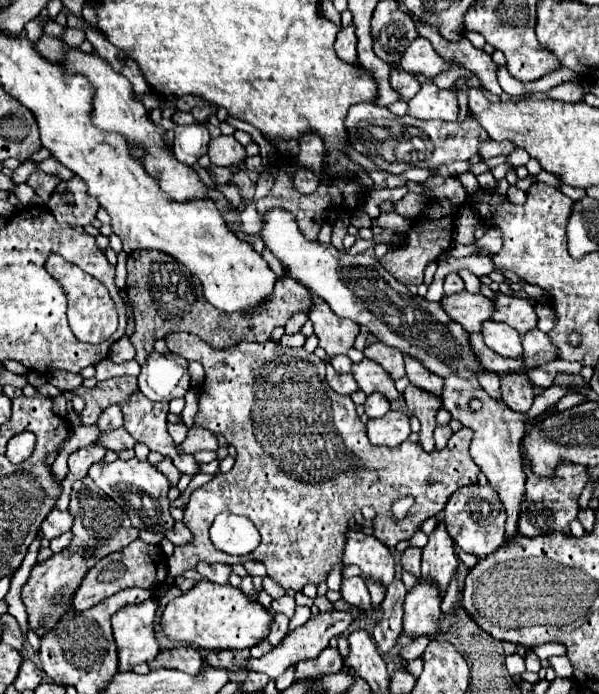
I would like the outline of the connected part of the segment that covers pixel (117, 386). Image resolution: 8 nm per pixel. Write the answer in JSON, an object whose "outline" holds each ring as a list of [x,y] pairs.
{"outline":[[[129,375],[114,377],[108,382],[98,382],[96,388],[86,388],[86,386],[76,388],[74,394],[86,400],[86,406],[82,410],[82,424],[84,426],[96,424],[100,414],[108,406],[118,404],[120,400],[127,400],[130,392],[136,390],[138,390],[137,378]]]}

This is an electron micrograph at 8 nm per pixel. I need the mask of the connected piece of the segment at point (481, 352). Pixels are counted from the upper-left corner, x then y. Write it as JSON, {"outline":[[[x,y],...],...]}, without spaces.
{"outline":[[[470,334],[470,340],[472,340],[472,348],[474,348],[480,364],[484,364],[484,368],[488,368],[488,372],[510,372],[510,370],[520,368],[518,360],[508,360],[508,358],[502,358],[500,354],[496,354],[496,352],[492,352],[484,344],[482,334]]]}

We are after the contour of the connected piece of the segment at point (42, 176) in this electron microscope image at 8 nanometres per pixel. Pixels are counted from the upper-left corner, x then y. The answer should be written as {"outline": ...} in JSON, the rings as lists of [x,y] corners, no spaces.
{"outline":[[[42,170],[32,172],[30,178],[26,180],[26,184],[28,184],[44,202],[48,202],[48,196],[54,192],[54,188],[56,188],[58,182],[60,182],[60,180],[58,180],[56,176],[50,176],[50,174],[42,172]]]}

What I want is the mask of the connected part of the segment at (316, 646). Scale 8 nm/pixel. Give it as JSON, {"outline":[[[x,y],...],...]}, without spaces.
{"outline":[[[338,610],[328,612],[328,614],[322,614],[322,612],[320,612],[318,616],[314,616],[312,620],[308,620],[304,626],[300,626],[300,628],[296,628],[292,634],[288,634],[288,636],[284,638],[284,642],[282,642],[280,646],[276,646],[272,652],[268,652],[266,656],[262,656],[262,658],[248,658],[248,660],[242,664],[242,668],[256,668],[256,672],[264,672],[264,674],[268,674],[270,678],[278,678],[278,676],[284,674],[284,670],[286,670],[288,666],[298,664],[300,660],[306,660],[306,658],[316,658],[318,652],[328,646],[330,638],[340,636],[340,634],[350,626],[350,622],[352,622],[352,618],[350,618],[350,614],[346,614],[346,612],[338,612]]]}

